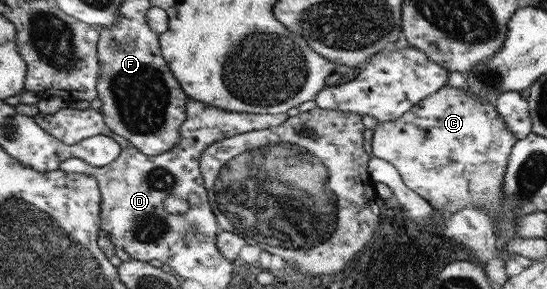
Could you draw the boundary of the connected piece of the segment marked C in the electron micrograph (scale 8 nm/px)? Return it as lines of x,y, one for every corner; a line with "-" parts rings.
448,84
412,106
403,117
389,122
379,122
369,135
373,156
392,164
399,171
403,182
427,200
433,208
449,214
476,206
493,215
494,230
497,229
495,219
500,216
502,185
510,153
518,138
508,127
504,116
488,100
480,99
469,91

